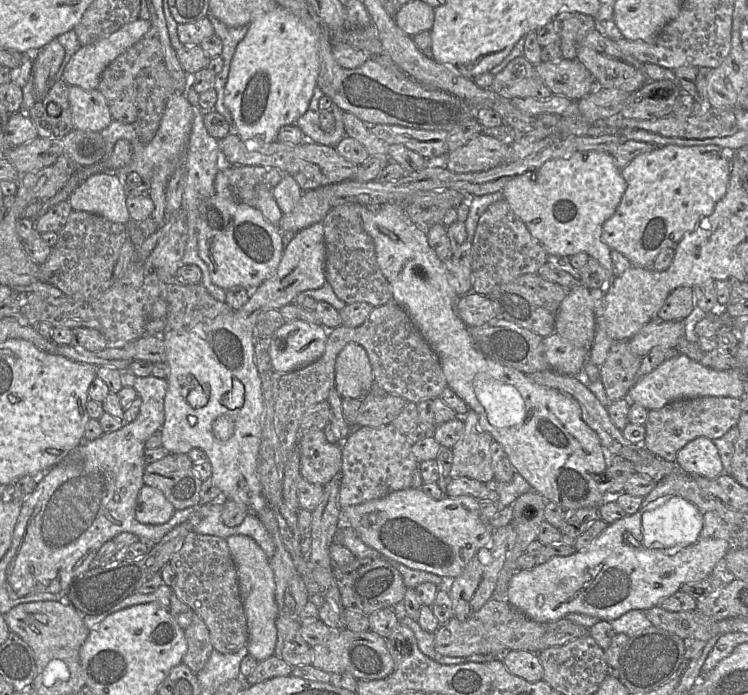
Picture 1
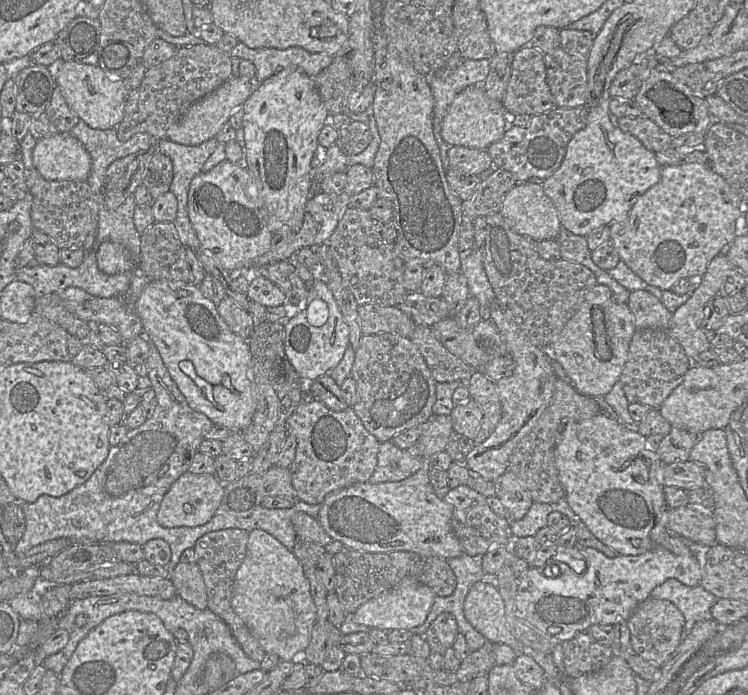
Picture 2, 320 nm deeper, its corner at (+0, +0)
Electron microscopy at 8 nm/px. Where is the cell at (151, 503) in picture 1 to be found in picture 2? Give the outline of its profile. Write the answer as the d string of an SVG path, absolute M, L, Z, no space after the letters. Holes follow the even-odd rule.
M182 474L165 494L158 514L158 523L165 528L195 527L209 522L218 511L225 493L225 486L216 475Z

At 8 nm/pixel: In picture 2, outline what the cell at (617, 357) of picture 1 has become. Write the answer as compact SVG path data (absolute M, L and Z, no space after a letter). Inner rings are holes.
M636 329L619 381L629 403L639 403L657 409L683 381L692 365L692 360L668 330Z

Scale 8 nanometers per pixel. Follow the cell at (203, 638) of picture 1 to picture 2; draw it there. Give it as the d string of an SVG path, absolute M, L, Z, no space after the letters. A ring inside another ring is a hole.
M179 562L171 573L177 595L197 609L207 608L207 592L199 566L196 563Z

